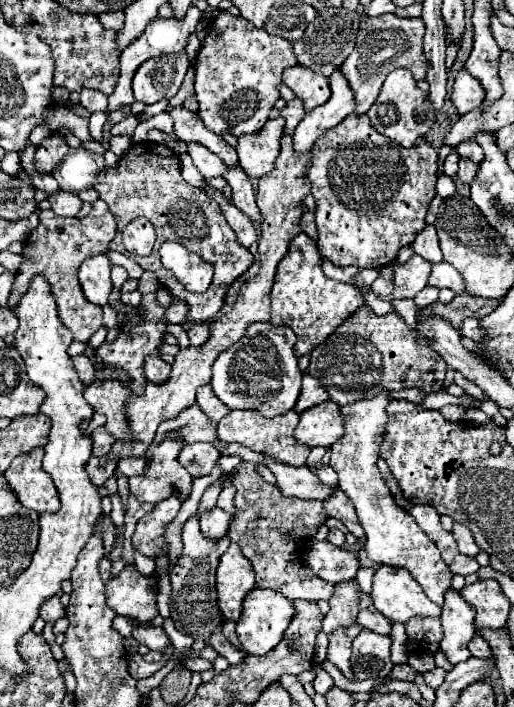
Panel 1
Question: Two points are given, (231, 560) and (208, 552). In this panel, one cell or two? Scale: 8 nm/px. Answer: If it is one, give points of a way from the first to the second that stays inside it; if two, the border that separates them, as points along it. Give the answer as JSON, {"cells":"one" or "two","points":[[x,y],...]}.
{"cells":"two","points":[[224,622],[221,619],[221,612],[218,608],[215,577],[220,558],[228,550],[231,543]]}

